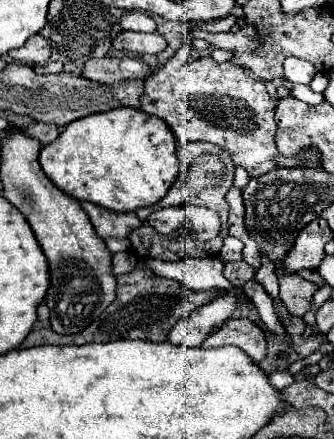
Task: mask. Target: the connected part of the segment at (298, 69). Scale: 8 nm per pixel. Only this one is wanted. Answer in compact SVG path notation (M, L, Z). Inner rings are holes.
M287 57L285 59L285 79L289 79L291 83L303 83L309 85L311 79L315 77L317 69L313 67L313 63L299 59L299 57Z

